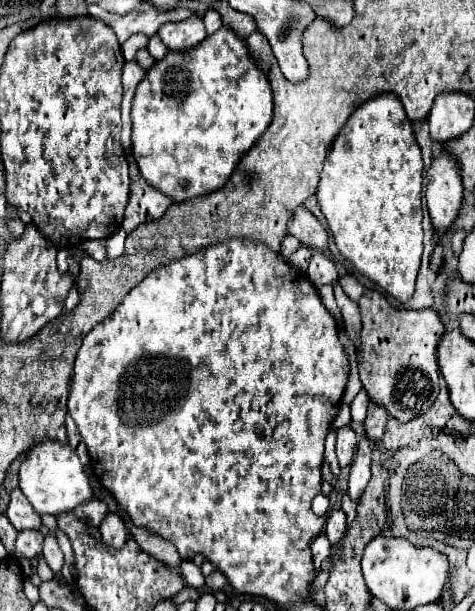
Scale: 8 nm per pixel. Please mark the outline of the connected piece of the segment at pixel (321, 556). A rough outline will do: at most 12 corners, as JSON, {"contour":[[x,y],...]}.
{"contour":[[325,533],[311,543],[315,567],[331,553],[331,543]]}

